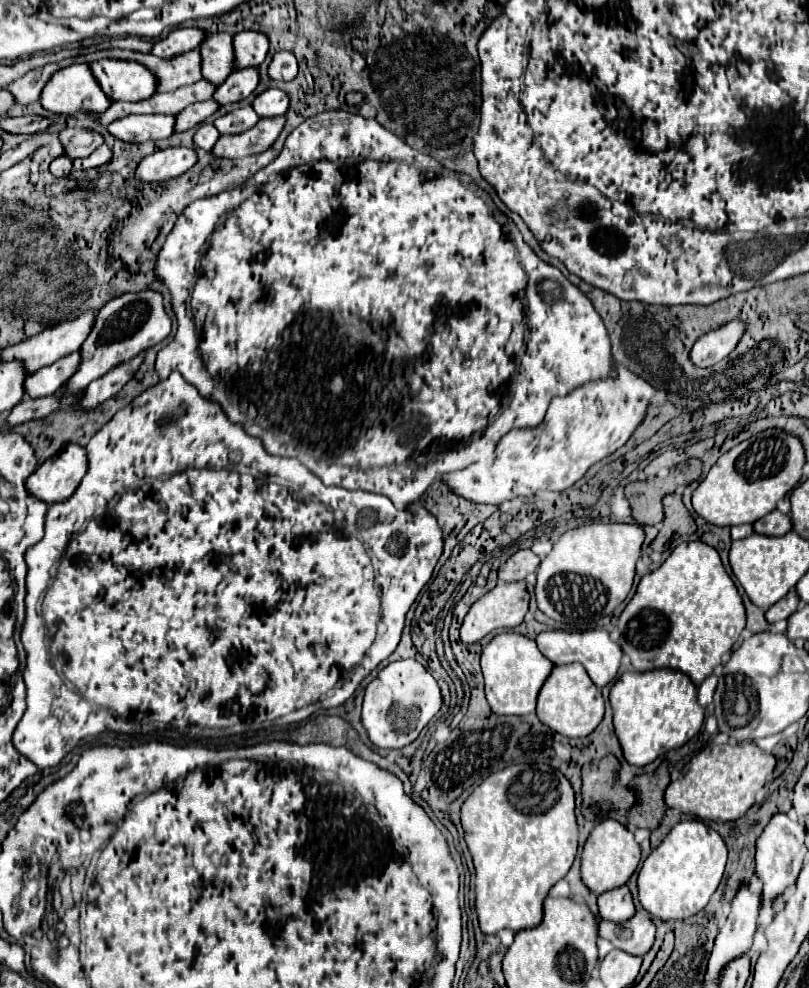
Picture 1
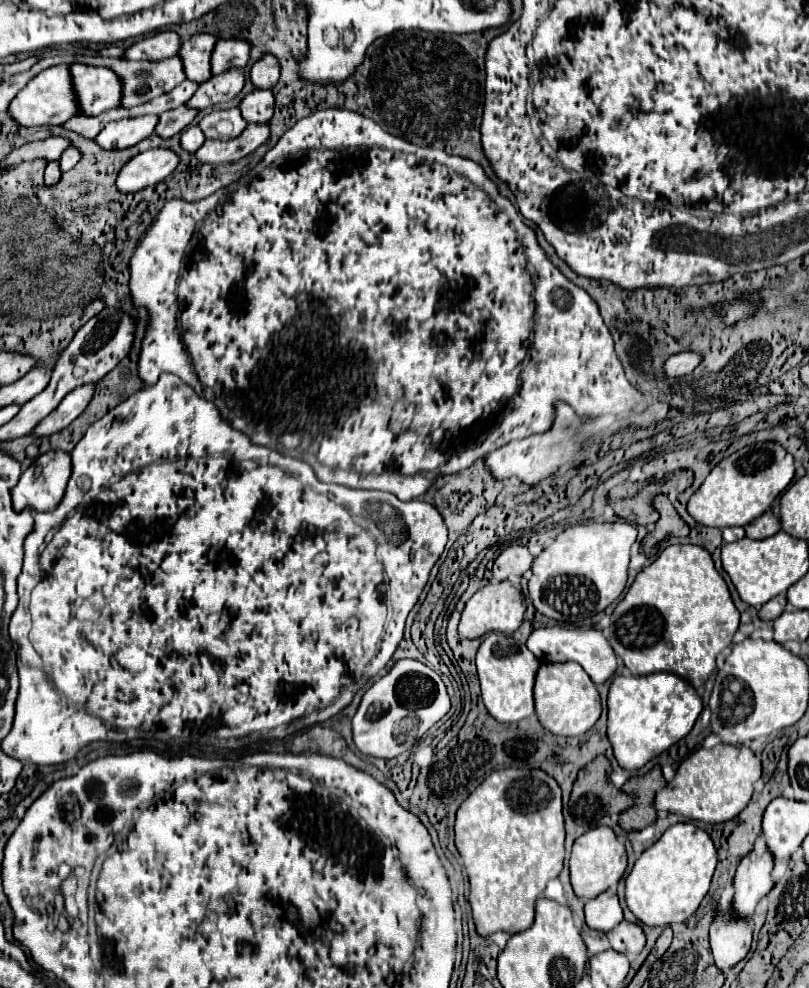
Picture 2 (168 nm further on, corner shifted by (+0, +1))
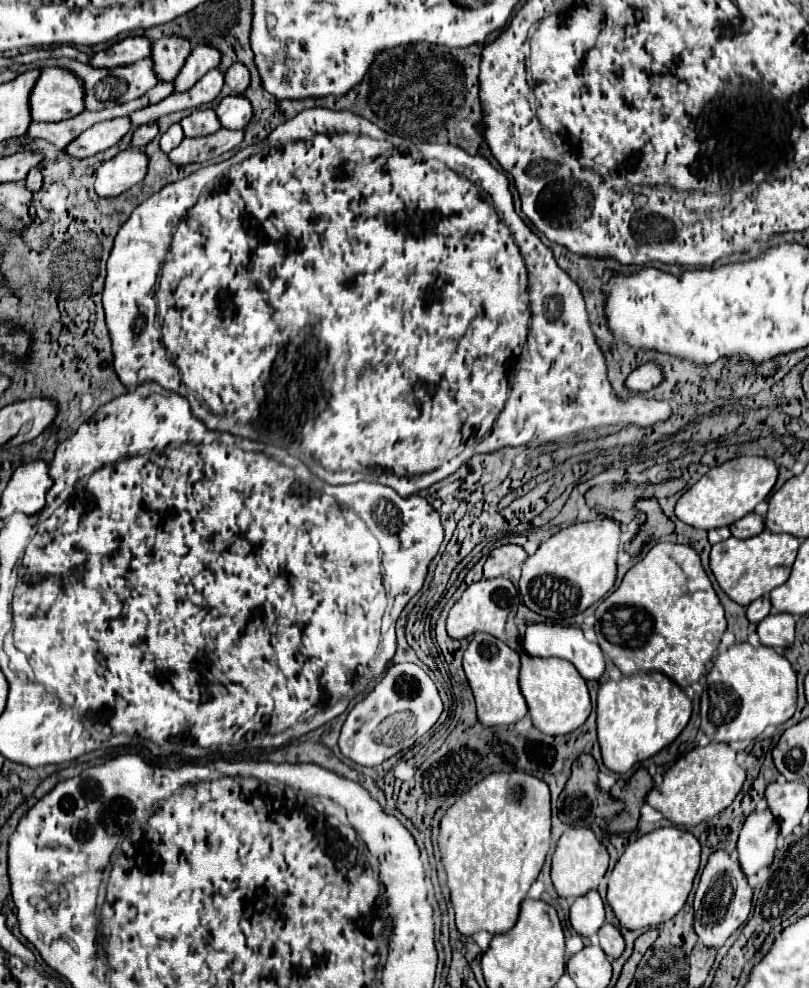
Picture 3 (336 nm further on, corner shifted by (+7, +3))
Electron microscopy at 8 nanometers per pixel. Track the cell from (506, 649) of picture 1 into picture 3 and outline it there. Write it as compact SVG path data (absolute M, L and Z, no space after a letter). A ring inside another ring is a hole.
M477 633L469 643L463 655L463 669L477 701L477 717L483 725L511 725L527 715L527 703L519 689L519 667L521 653L489 633Z

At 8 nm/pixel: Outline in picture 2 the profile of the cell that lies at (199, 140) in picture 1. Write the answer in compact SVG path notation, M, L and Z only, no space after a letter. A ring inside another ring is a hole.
M188 127L182 135L180 135L180 147L188 153L194 153L200 145L204 143L204 133L198 127Z

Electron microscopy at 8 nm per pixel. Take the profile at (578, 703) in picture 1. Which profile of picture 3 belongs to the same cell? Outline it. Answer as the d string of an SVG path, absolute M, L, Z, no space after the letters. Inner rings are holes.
M521 655L521 693L527 701L533 725L545 735L565 735L581 727L591 713L591 697L585 679L565 659L535 659Z

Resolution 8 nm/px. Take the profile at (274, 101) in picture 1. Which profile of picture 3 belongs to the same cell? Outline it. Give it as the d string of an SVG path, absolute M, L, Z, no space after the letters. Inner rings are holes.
M229 95L219 103L217 117L225 129L245 129L253 117L253 105L243 95Z

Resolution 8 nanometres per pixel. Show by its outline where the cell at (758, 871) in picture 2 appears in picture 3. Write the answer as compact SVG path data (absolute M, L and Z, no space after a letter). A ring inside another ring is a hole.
M767 809L761 813L755 811L745 819L737 841L737 855L741 871L747 879L757 875L759 869L765 869L773 863L777 835L777 823Z

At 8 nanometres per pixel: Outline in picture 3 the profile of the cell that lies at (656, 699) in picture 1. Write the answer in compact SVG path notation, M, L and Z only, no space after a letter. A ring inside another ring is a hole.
M651 671L651 673L623 677L621 681L605 681L597 693L597 735L599 735L605 767L611 769L613 773L625 773L635 763L653 757L685 729L691 711L693 711L691 699L683 693L683 689L677 683L673 683L663 673Z

